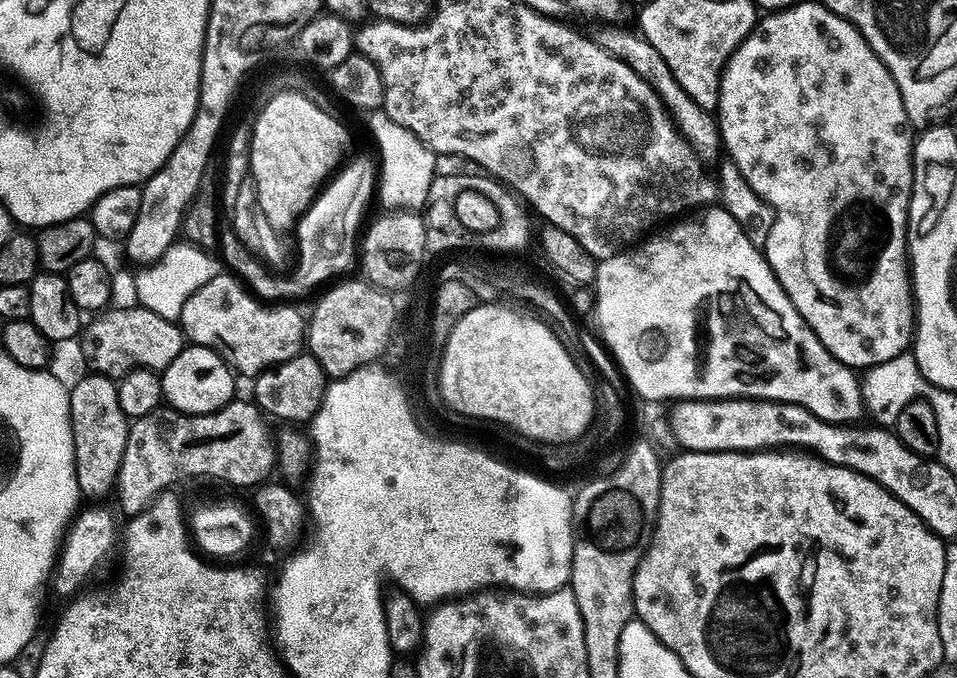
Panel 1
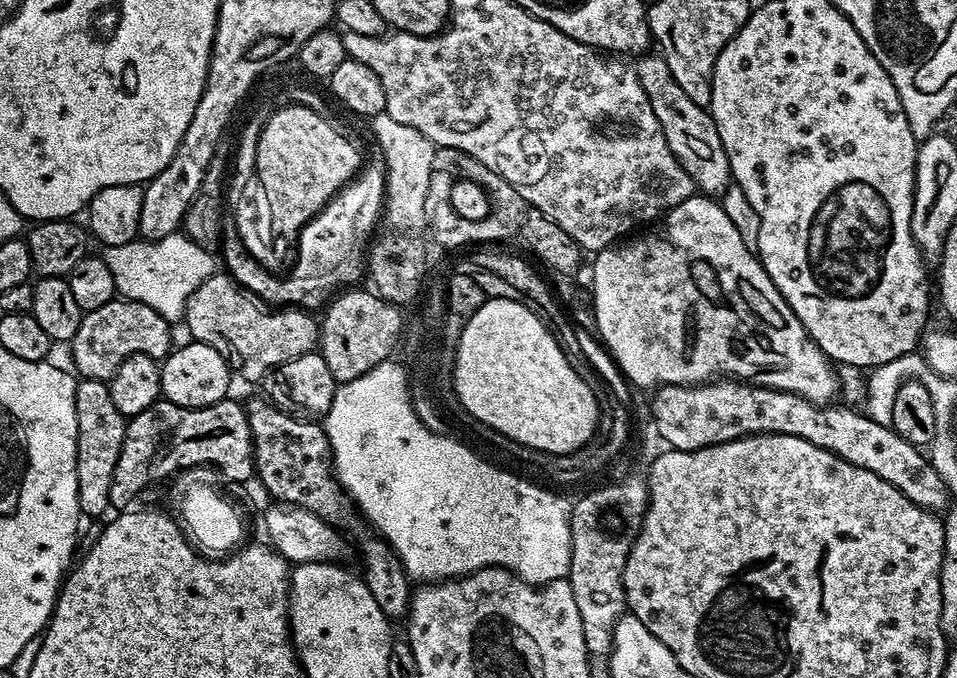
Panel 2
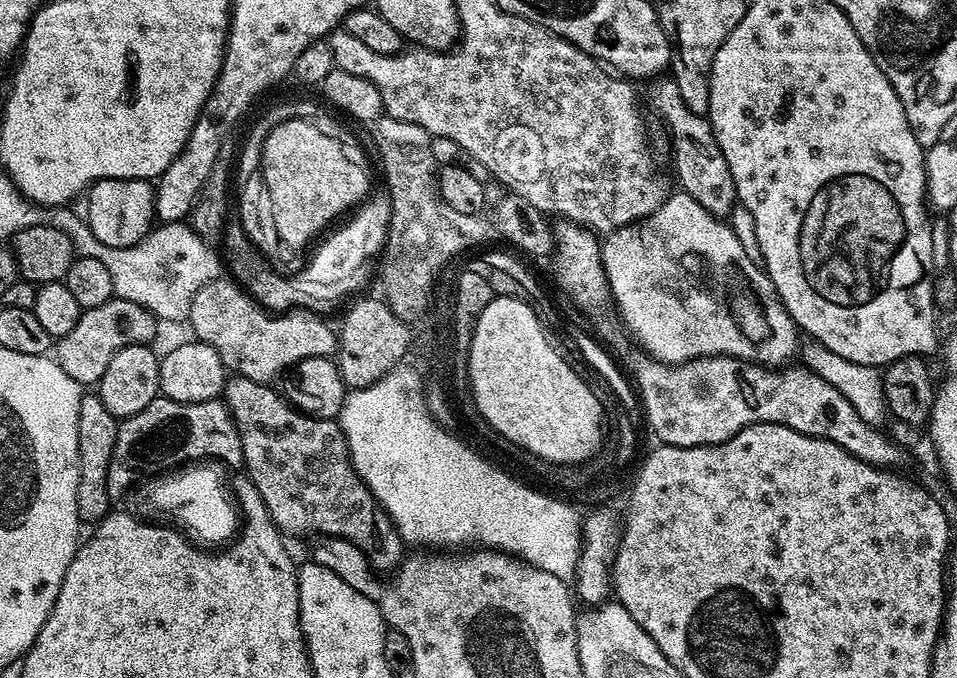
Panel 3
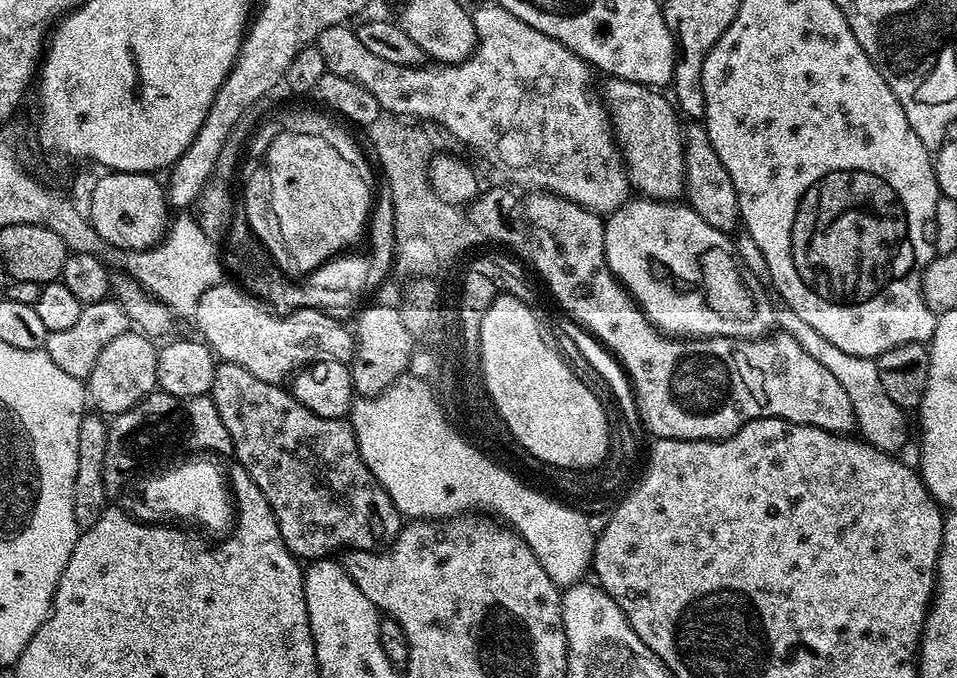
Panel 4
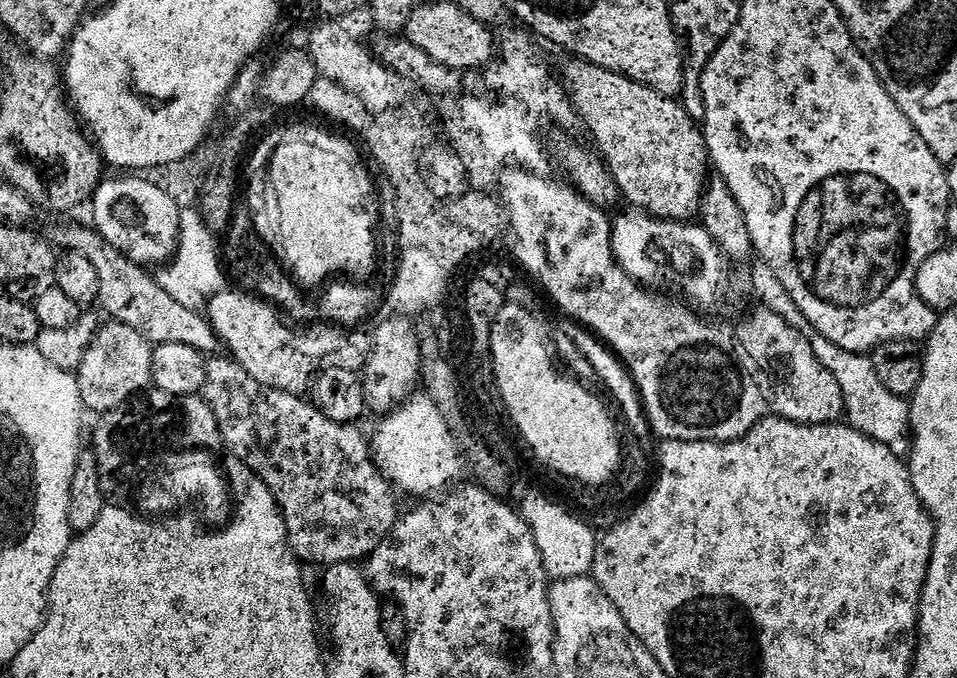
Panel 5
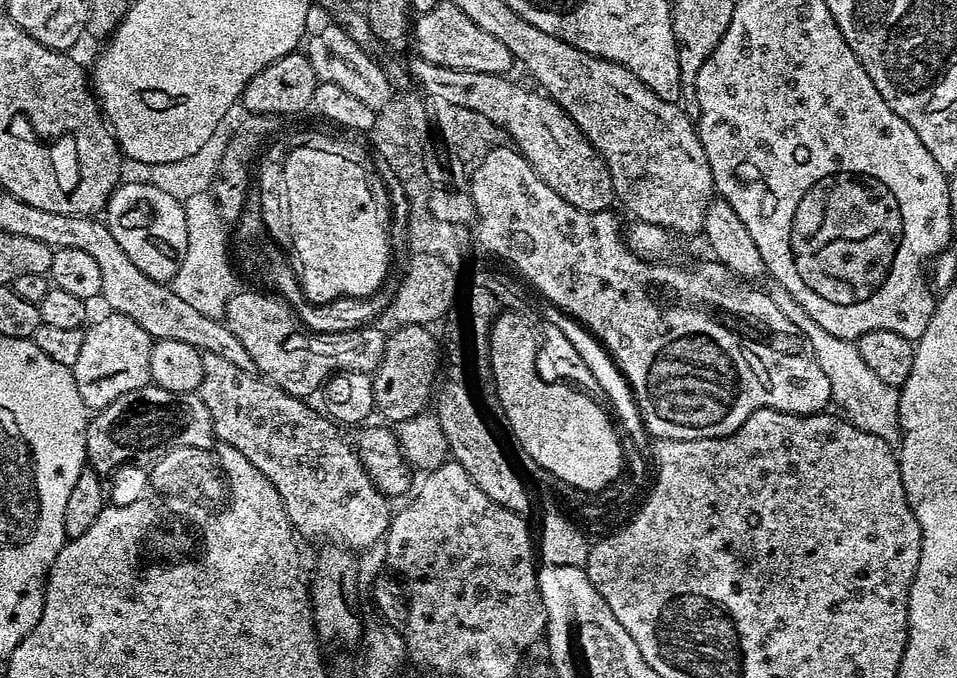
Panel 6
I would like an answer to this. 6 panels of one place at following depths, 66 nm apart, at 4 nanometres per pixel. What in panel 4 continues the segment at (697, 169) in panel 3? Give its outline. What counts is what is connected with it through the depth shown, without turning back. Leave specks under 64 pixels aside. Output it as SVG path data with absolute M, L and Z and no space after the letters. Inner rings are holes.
M689 123L683 129L683 134L684 196L686 197L686 203L709 226L714 226L714 230L722 230L729 234L735 233L742 224L738 194L734 190L734 182L730 182L730 174L726 174L726 166L722 166L722 158L718 158L718 154L714 154L714 146L710 146L710 138L703 123Z

